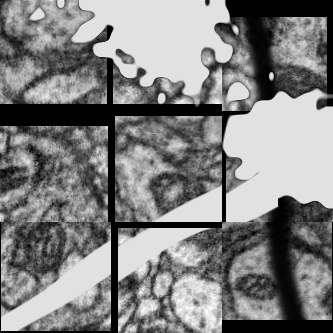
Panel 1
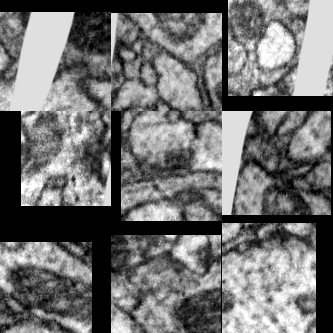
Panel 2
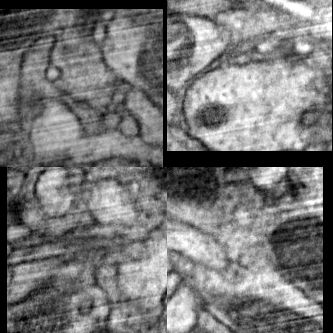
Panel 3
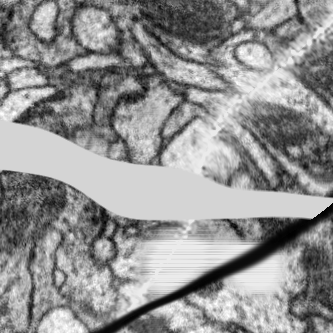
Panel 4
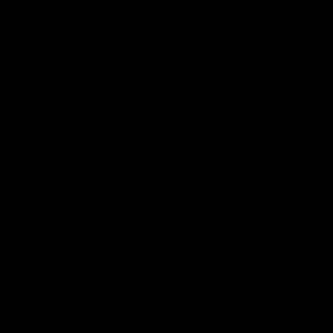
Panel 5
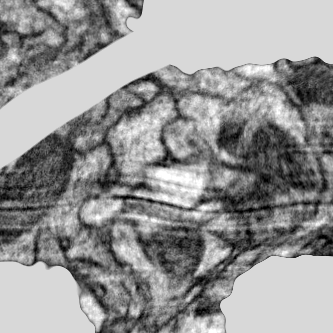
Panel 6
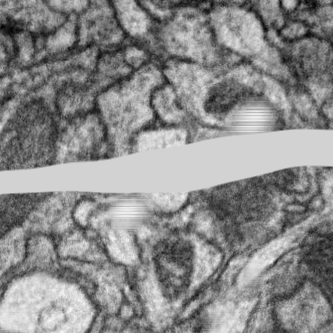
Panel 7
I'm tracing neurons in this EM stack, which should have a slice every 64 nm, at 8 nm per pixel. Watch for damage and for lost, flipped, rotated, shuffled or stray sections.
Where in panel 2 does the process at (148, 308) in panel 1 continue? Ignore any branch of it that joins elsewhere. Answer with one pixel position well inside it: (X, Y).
(133, 93)

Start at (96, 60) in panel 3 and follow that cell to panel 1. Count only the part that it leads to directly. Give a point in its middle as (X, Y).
(68, 182)

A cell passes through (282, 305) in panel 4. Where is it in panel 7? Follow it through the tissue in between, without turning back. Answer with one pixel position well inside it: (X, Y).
(223, 322)

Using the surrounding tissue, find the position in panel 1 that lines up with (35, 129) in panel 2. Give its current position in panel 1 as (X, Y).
(33, 156)

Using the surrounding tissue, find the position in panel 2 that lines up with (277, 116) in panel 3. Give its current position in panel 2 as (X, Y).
(278, 303)

